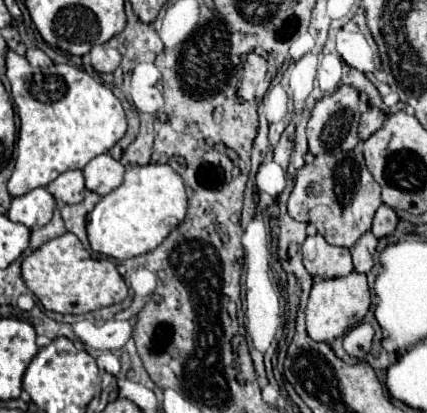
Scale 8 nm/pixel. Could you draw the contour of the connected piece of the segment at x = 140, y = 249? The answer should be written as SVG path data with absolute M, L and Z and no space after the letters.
M159 163L131 165L123 183L109 195L101 197L87 217L87 235L91 249L113 259L131 259L155 247L183 221L187 213L187 193L181 175Z

